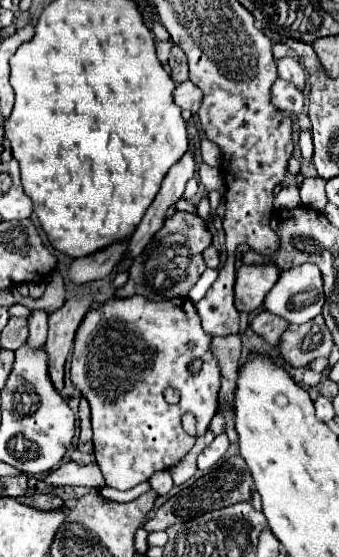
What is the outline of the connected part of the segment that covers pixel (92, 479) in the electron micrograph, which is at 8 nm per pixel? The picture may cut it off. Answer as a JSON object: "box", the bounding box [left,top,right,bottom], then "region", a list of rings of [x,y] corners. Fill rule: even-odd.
{"box":[42,460,104,490],"region":[[[72,460],[58,466],[56,470],[48,472],[42,480],[48,484],[56,484],[56,486],[86,486],[86,488],[94,488],[94,490],[104,488],[104,478],[102,478],[98,464],[82,466]]]}

